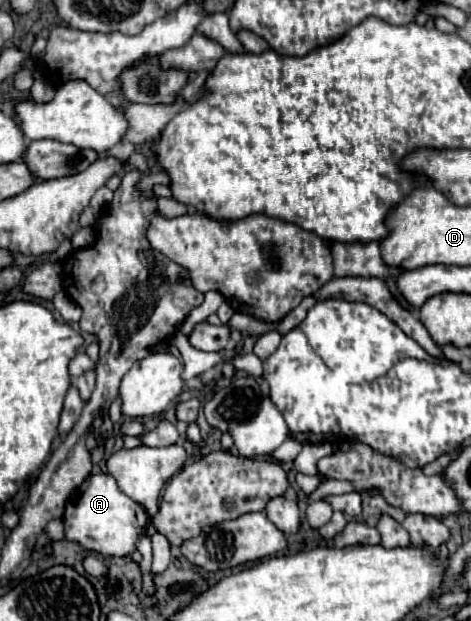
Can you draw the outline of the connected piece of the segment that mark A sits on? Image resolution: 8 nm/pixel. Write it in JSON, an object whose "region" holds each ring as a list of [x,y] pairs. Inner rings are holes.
{"region":[[[91,474],[81,488],[77,488],[65,508],[65,538],[79,542],[85,550],[103,556],[129,556],[137,550],[135,542],[145,536],[149,516],[141,504],[123,494],[111,474]]]}

